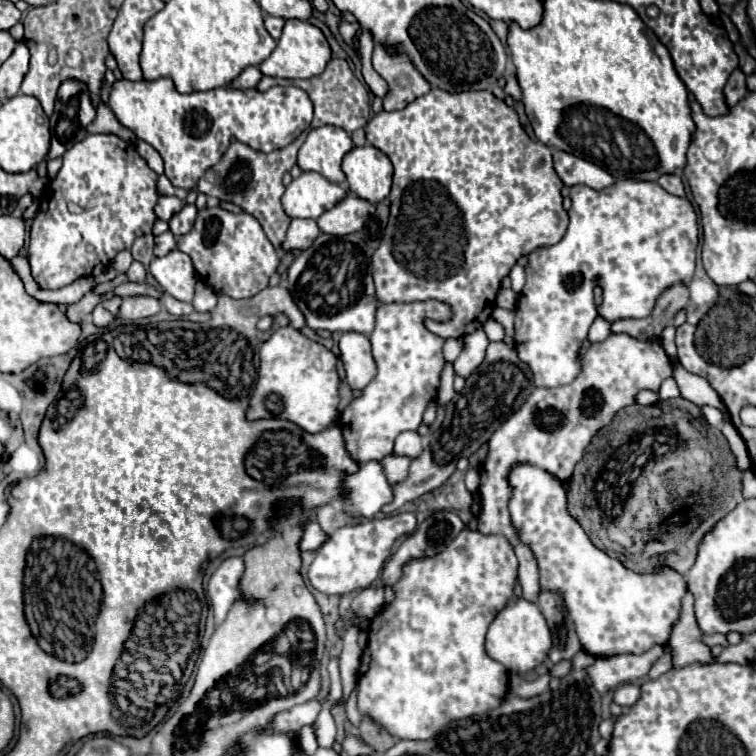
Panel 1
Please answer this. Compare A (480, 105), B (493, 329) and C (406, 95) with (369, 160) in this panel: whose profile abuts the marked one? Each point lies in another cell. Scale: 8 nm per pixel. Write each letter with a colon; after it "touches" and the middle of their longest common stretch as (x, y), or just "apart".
A: touches (390, 162)
B: apart
C: apart

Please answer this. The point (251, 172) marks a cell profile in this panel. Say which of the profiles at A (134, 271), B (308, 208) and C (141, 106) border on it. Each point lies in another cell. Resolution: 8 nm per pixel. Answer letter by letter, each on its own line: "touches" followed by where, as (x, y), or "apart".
A: apart
B: touches (282, 203)
C: touches (249, 147)

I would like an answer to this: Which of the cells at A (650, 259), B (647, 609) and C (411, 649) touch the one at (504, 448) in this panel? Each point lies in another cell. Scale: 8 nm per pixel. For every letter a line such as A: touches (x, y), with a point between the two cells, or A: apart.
A: touches (563, 384)
B: touches (509, 512)
C: touches (510, 542)

